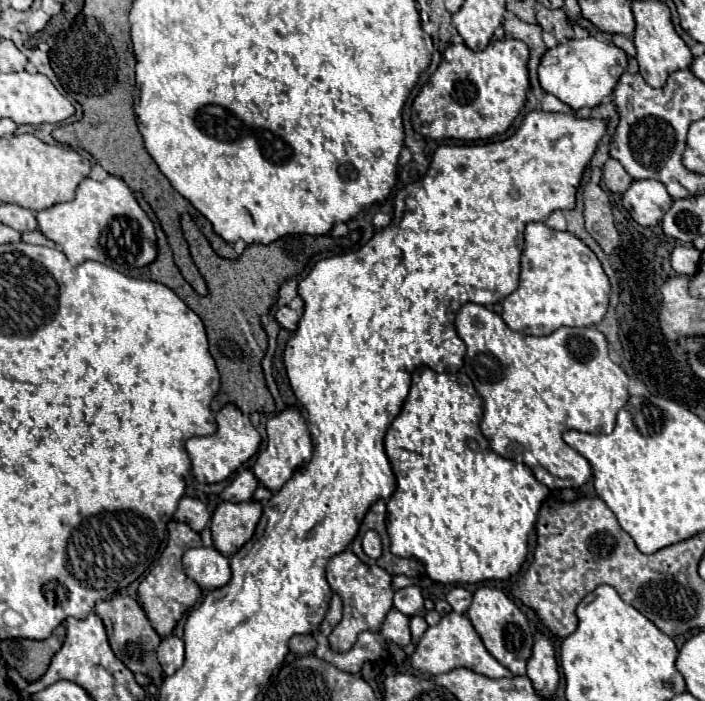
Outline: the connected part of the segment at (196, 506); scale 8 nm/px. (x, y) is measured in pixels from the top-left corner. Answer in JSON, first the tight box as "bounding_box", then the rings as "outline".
{"bounding_box":[174,497,210,533],"outline":[[[184,497],[184,499],[180,499],[180,505],[174,513],[174,519],[184,521],[186,525],[190,525],[192,529],[196,529],[200,533],[208,525],[210,513],[202,501],[192,499],[192,497]]]}

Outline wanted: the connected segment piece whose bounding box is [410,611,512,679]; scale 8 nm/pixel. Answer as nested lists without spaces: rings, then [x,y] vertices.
[[[454,611],[444,615],[438,625],[426,629],[426,633],[416,643],[414,653],[410,655],[410,665],[414,669],[418,669],[420,673],[424,673],[424,675],[442,675],[442,673],[448,673],[448,671],[452,671],[456,667],[466,667],[466,669],[472,669],[472,671],[476,671],[480,675],[492,677],[492,679],[500,679],[500,677],[510,677],[512,675],[506,667],[502,667],[486,651],[482,639],[478,637],[476,629],[472,627],[470,619],[464,617],[464,615],[458,615]]]

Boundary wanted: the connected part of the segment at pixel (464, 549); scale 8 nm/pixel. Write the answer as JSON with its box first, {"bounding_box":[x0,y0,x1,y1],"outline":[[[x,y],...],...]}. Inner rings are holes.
{"bounding_box":[386,367,548,584],"outline":[[[420,367],[412,373],[412,387],[410,393],[402,405],[402,411],[398,413],[398,417],[392,421],[388,433],[386,433],[386,453],[388,459],[392,463],[392,469],[396,473],[398,479],[398,487],[394,491],[394,495],[390,497],[390,501],[386,503],[388,507],[388,535],[390,535],[390,551],[398,557],[414,557],[418,561],[424,563],[426,573],[432,581],[436,583],[450,583],[450,584],[476,584],[480,581],[490,581],[490,579],[508,579],[512,575],[516,575],[526,559],[528,553],[528,533],[534,529],[536,523],[536,515],[538,509],[542,505],[542,501],[548,495],[548,487],[542,485],[530,467],[526,467],[524,463],[516,463],[510,459],[500,457],[498,453],[494,453],[488,445],[488,441],[484,439],[482,431],[480,431],[480,417],[482,417],[482,397],[476,393],[470,377],[466,373],[436,373],[430,367]]]}

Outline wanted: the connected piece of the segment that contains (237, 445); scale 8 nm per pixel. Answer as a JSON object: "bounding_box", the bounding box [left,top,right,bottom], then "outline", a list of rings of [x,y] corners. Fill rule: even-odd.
{"bounding_box":[186,405,260,483],"outline":[[[226,405],[218,413],[218,431],[208,437],[190,437],[186,451],[190,455],[191,471],[200,483],[218,483],[228,479],[242,463],[246,463],[260,447],[260,433],[252,427],[248,415],[238,407]]]}

